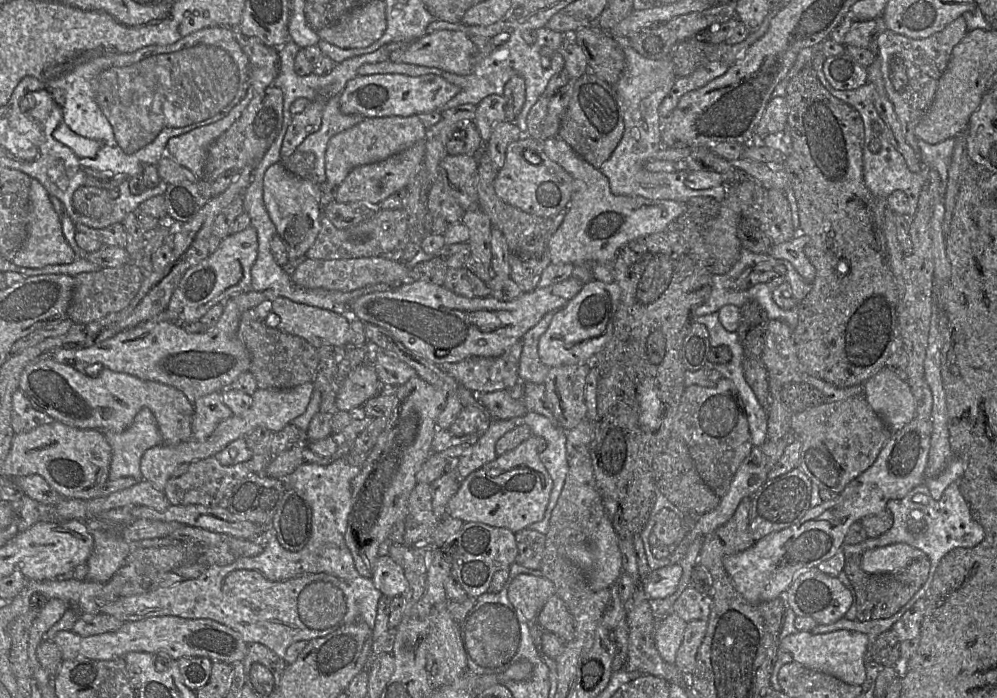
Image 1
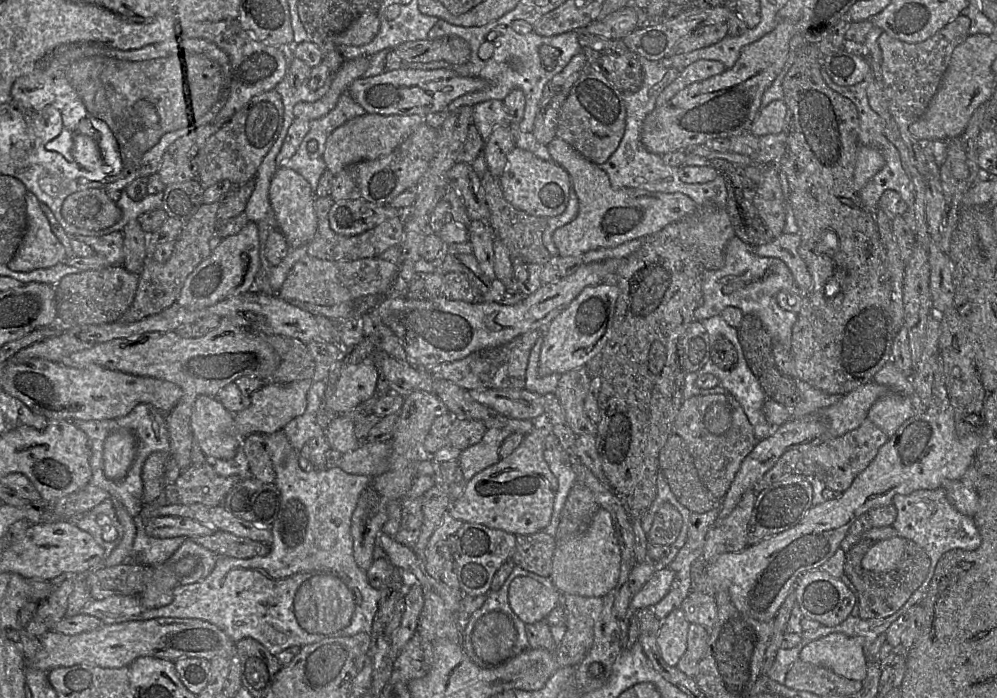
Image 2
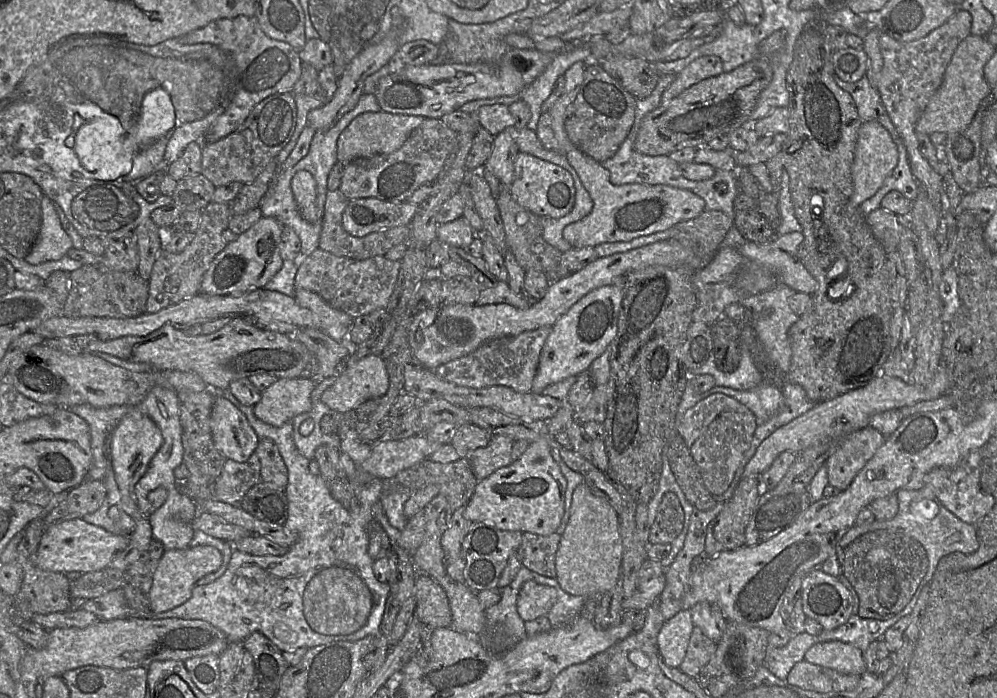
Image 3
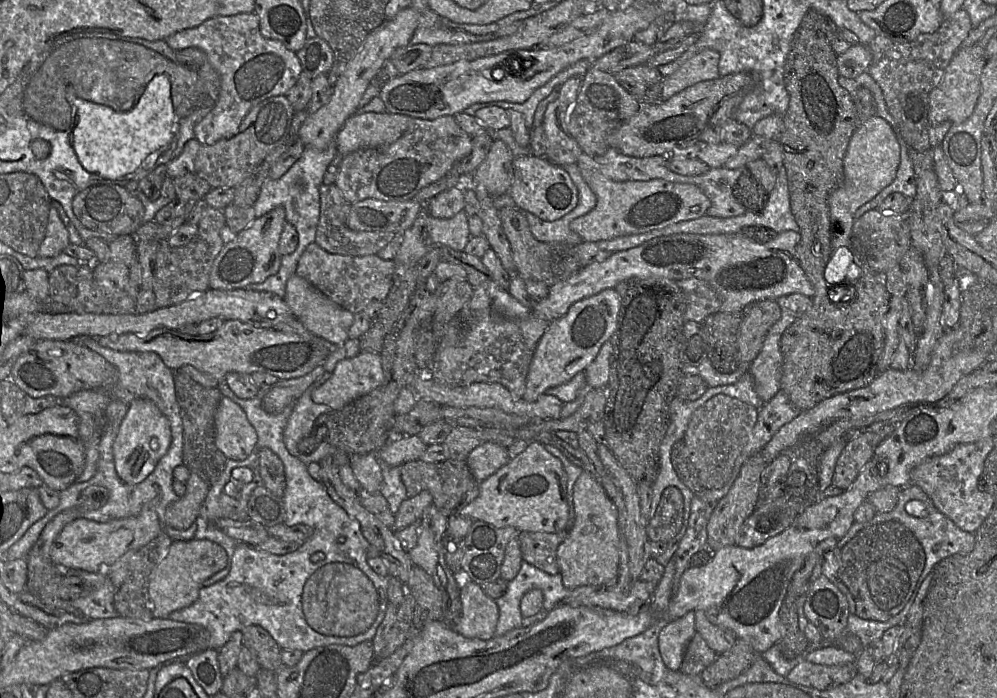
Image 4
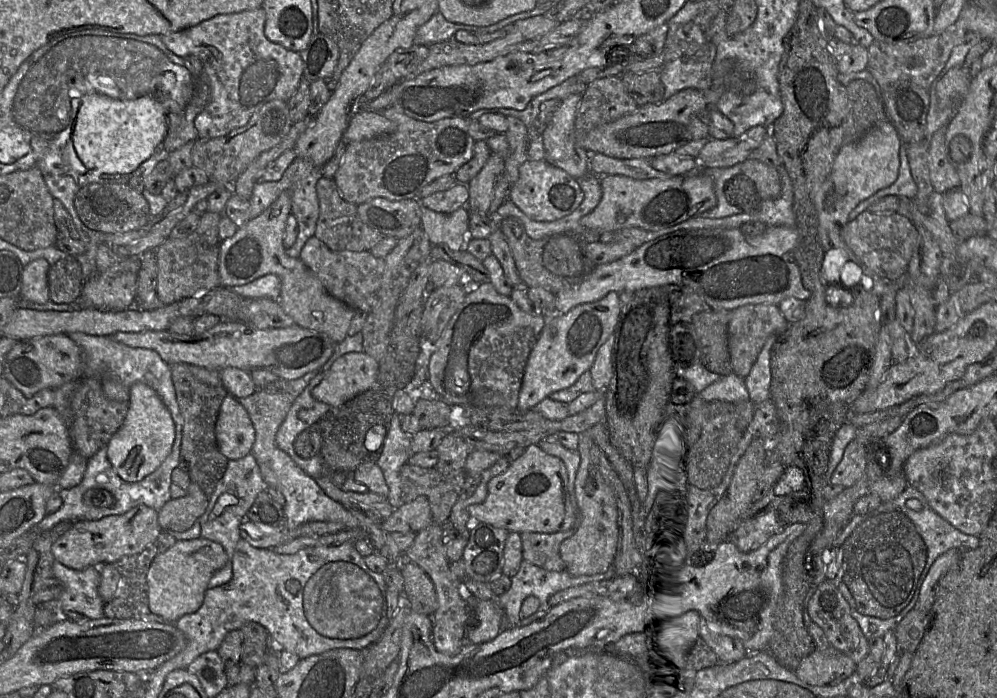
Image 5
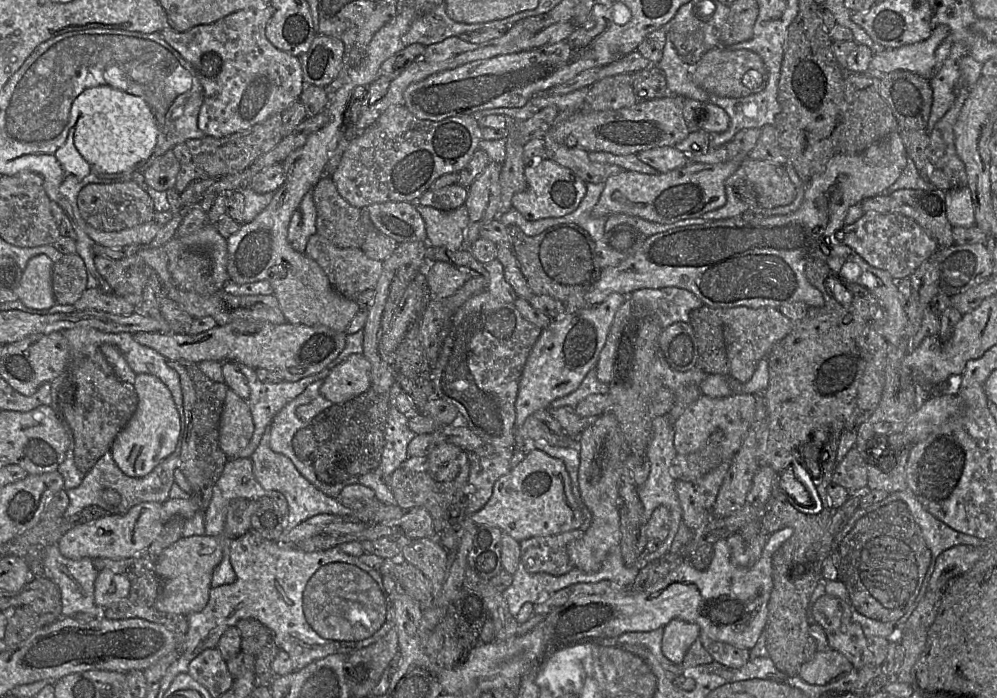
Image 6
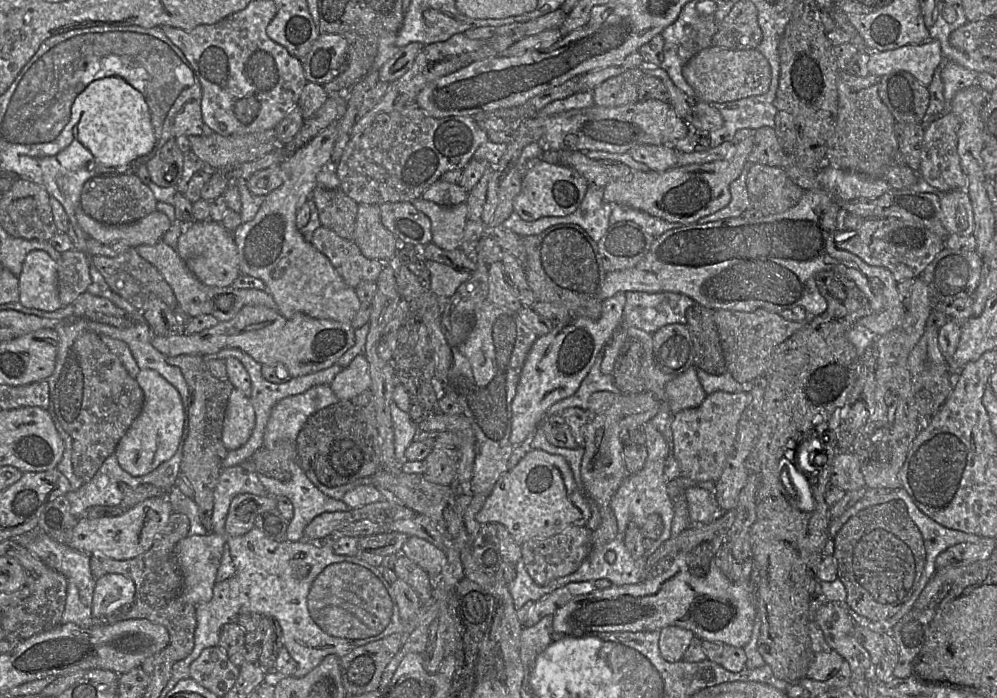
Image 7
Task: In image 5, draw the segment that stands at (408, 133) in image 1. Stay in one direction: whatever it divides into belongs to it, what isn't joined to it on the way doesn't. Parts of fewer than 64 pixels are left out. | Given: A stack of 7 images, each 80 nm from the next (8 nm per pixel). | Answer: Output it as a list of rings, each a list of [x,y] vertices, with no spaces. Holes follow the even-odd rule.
[[[358,111],[351,116],[343,133],[343,140],[347,143],[361,141],[391,134],[396,130],[397,125],[385,118],[381,112]]]

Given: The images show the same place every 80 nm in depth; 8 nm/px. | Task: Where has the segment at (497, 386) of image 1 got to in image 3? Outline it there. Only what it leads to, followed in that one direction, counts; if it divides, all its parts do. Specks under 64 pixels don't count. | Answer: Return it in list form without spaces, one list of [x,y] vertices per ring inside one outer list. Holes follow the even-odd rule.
[[[540,327],[518,335],[495,338],[481,344],[473,352],[435,368],[440,379],[463,387],[483,388],[506,386],[517,392],[531,391],[537,371],[539,355],[551,327]]]

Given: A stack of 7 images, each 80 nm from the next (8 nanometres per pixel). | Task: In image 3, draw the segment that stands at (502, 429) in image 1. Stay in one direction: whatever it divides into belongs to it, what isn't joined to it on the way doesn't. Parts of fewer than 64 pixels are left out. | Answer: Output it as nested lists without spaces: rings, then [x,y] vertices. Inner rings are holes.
[[[492,435],[487,446],[472,451],[468,459],[475,478],[483,480],[499,468],[508,466],[512,462],[513,443],[514,440],[507,436]]]

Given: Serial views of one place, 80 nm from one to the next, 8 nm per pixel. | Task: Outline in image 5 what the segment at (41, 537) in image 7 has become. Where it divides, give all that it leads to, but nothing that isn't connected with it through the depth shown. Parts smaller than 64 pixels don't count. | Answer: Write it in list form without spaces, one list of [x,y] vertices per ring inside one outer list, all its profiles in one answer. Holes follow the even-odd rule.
[[[55,560],[52,571],[64,588],[58,600],[61,611],[79,612],[90,619],[104,617],[106,603],[98,592],[101,580],[100,567],[89,566],[76,570]]]

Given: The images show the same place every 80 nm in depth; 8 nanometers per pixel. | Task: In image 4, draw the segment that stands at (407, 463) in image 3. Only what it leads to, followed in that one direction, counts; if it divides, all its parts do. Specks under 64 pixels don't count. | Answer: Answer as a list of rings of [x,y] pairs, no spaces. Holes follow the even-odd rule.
[[[418,435],[401,436],[389,441],[376,455],[381,462],[389,466],[402,466],[419,460],[427,447]]]

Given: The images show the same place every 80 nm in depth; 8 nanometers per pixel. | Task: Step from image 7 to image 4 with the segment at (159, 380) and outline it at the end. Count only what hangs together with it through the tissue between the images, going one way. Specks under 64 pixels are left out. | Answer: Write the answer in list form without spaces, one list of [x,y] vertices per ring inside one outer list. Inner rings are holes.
[[[146,398],[133,400],[128,406],[113,443],[114,465],[119,478],[129,486],[144,481],[167,453],[171,441],[170,422],[156,404]]]

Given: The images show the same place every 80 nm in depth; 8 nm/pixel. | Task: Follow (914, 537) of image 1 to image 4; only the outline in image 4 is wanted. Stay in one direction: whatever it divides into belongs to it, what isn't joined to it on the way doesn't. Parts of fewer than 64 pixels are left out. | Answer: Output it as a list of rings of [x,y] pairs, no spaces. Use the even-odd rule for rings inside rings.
[[[908,485],[900,490],[897,505],[891,512],[876,513],[870,521],[864,523],[854,521],[848,532],[838,541],[837,547],[841,549],[861,530],[887,521],[897,521],[906,526],[913,532],[924,549],[926,564],[917,586],[920,583],[922,585],[928,574],[934,570],[941,560],[954,554],[968,554],[975,547],[974,533],[963,531],[956,526],[953,521],[934,506],[928,495],[917,485]]]

